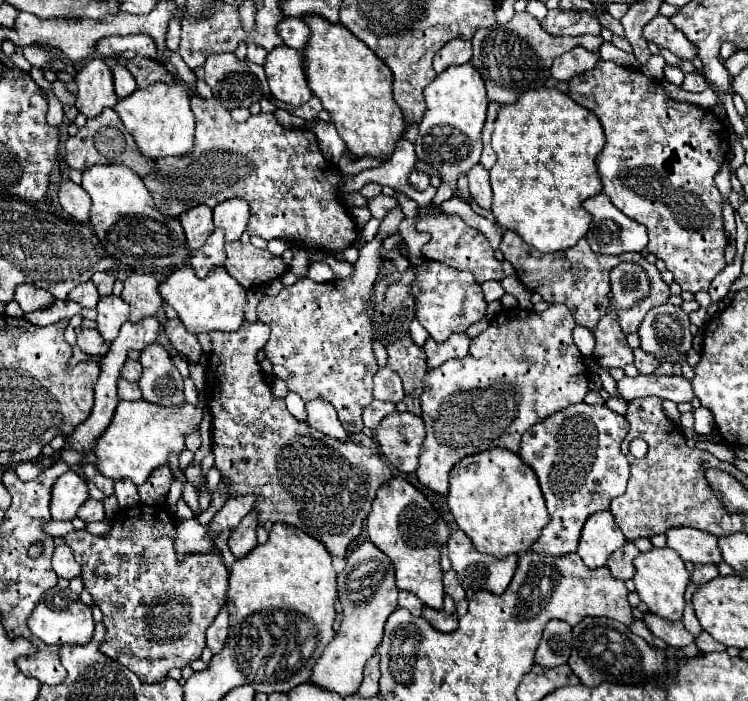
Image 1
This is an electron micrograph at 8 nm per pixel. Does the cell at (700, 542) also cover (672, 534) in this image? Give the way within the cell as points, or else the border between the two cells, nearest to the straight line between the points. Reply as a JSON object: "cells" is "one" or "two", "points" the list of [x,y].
{"cells":"one","points":[[688,531]]}

